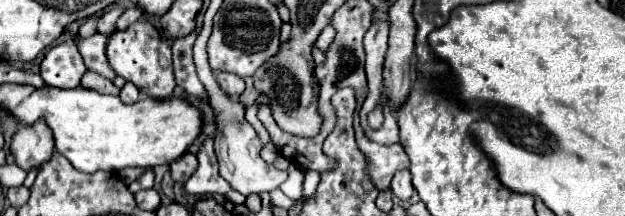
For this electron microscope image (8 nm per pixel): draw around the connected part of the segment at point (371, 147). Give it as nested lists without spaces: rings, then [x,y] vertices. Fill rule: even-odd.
[[[354,114],[354,132],[356,132],[358,148],[368,160],[366,166],[368,166],[368,176],[372,178],[372,184],[378,190],[386,190],[390,186],[392,176],[398,170],[410,166],[410,160],[408,160],[402,144],[382,146],[382,144],[376,144],[376,142],[368,140],[364,130],[358,124],[358,114]]]

